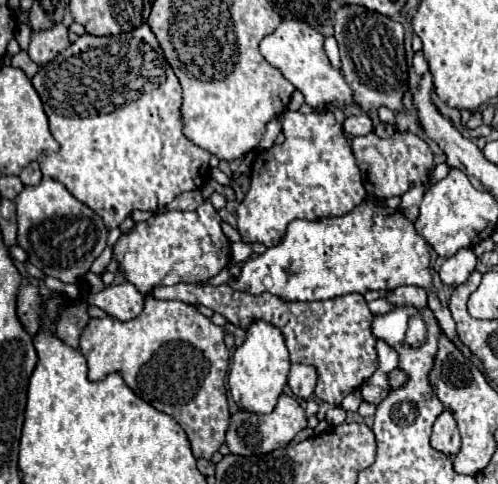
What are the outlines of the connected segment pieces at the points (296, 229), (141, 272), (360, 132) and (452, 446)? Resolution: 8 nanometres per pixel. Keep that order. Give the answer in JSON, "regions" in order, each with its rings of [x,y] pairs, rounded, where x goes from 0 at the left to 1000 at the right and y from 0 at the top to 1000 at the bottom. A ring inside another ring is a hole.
{"regions":[[[[731,413],[719,421],[707,438],[695,438],[691,446],[663,446],[643,455],[590,455],[578,463],[574,483],[566,488],[562,504],[538,512],[526,529],[502,533],[490,541],[482,574],[466,579],[466,591],[502,603],[542,603],[550,612],[562,612],[562,620],[574,624],[614,624],[614,620],[659,620],[691,607],[735,607],[743,599],[787,599],[803,591],[847,591],[859,603],[859,634],[871,645],[888,686],[908,702],[920,707],[916,669],[904,653],[900,634],[890,634],[871,605],[867,572],[863,564],[863,508],[859,500],[835,479],[831,463],[795,430],[763,426],[747,413]]],[[[410,413],[390,438],[341,434],[305,446],[297,459],[277,459],[261,483],[241,488],[229,508],[229,533],[241,541],[241,558],[253,566],[253,579],[265,583],[277,603],[297,607],[313,591],[345,591],[361,583],[398,587],[430,574],[462,541],[462,496],[446,479],[446,446],[434,438],[422,413]]],[[[719,236],[719,240],[699,240],[695,248],[691,248],[691,273],[699,277],[699,281],[735,281],[735,277],[743,277],[751,269],[751,256],[747,256],[747,248],[743,248],[743,240],[739,236]]],[[[892,847],[876,864],[863,913],[867,913],[867,921],[876,930],[892,934],[896,942],[912,942],[916,934],[924,934],[924,897],[920,897],[916,872],[912,872],[912,864],[908,864],[908,855],[900,847]]]]}

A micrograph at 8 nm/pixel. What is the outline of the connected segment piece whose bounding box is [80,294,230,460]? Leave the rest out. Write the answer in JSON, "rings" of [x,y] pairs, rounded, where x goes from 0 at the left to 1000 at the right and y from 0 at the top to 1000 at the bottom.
{"rings":[[[305,607],[293,612],[293,632],[269,661],[245,665],[233,657],[185,657],[161,698],[161,723],[177,744],[177,781],[205,785],[221,769],[245,773],[249,789],[313,847],[341,855],[378,897],[386,934],[394,946],[422,950],[450,917],[462,868],[462,843],[454,822],[450,781],[462,756],[462,727],[450,715],[450,678],[426,669],[422,657],[398,645],[390,628],[361,620],[313,620]]]}

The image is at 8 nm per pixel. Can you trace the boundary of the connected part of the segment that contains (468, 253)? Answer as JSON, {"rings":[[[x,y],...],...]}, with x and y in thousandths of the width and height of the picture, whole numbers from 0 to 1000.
{"rings":[[[940,512],[916,521],[912,529],[896,533],[896,541],[884,554],[884,574],[896,591],[916,591],[916,587],[932,587],[932,579],[940,579],[940,570],[952,562],[956,554],[956,525]]]}

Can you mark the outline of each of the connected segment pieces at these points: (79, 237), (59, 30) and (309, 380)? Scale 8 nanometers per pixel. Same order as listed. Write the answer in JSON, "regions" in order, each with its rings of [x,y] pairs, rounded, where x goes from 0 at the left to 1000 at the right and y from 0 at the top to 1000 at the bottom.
{"regions":[[[[84,368],[72,384],[52,384],[32,405],[32,442],[36,442],[36,508],[56,525],[56,537],[80,554],[92,570],[120,574],[124,583],[153,583],[161,570],[169,570],[185,541],[205,525],[213,512],[213,488],[217,475],[201,446],[193,446],[173,421],[157,417],[116,372]]],[[[108,50],[88,66],[64,66],[56,112],[72,132],[92,132],[112,120],[112,112],[137,99],[137,62],[129,50]]],[[[586,752],[582,777],[578,777],[578,798],[594,822],[622,826],[631,798],[635,798],[635,760],[618,756],[618,752]]]]}

